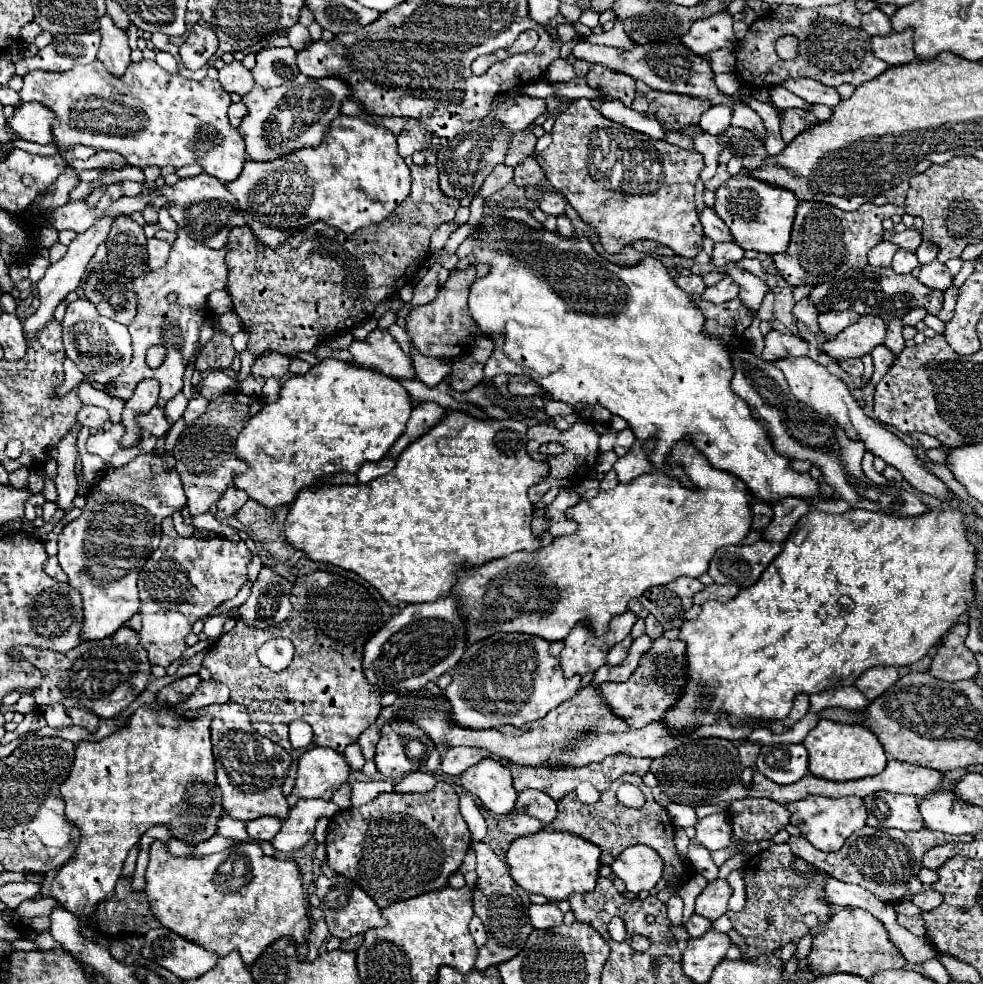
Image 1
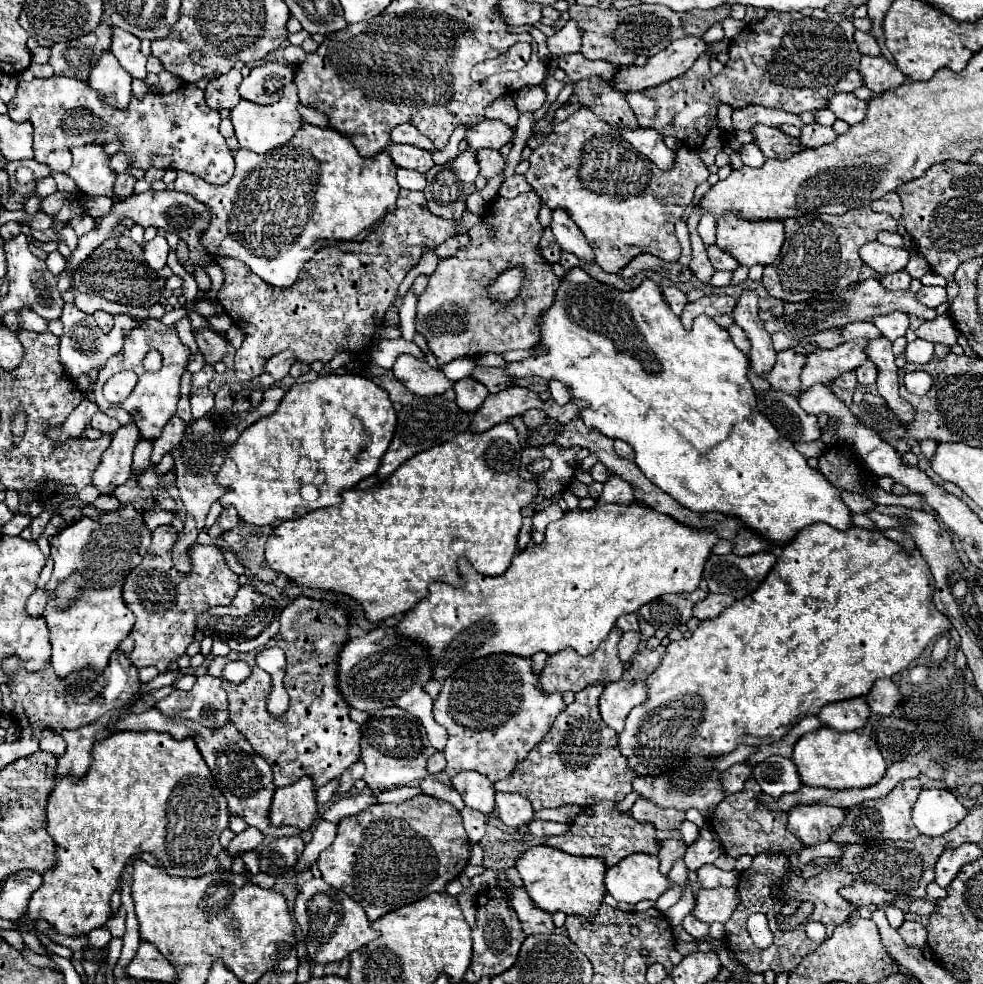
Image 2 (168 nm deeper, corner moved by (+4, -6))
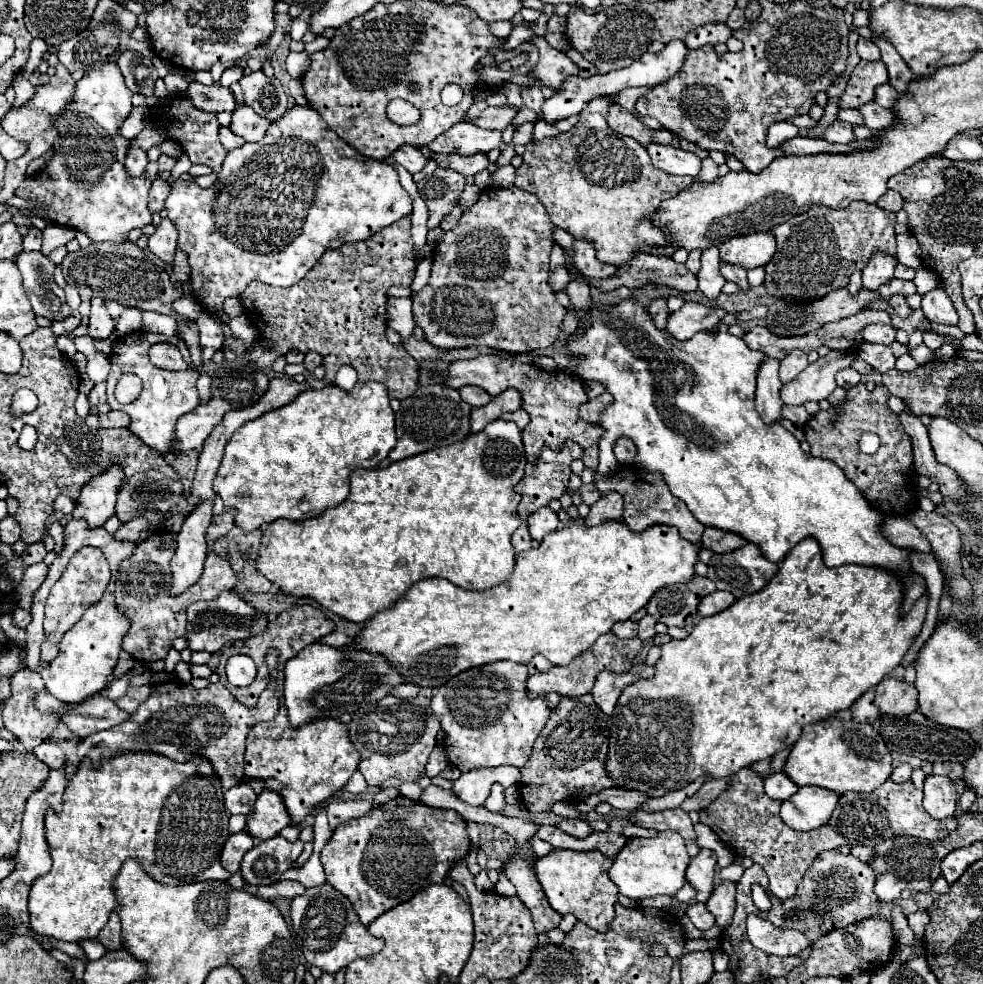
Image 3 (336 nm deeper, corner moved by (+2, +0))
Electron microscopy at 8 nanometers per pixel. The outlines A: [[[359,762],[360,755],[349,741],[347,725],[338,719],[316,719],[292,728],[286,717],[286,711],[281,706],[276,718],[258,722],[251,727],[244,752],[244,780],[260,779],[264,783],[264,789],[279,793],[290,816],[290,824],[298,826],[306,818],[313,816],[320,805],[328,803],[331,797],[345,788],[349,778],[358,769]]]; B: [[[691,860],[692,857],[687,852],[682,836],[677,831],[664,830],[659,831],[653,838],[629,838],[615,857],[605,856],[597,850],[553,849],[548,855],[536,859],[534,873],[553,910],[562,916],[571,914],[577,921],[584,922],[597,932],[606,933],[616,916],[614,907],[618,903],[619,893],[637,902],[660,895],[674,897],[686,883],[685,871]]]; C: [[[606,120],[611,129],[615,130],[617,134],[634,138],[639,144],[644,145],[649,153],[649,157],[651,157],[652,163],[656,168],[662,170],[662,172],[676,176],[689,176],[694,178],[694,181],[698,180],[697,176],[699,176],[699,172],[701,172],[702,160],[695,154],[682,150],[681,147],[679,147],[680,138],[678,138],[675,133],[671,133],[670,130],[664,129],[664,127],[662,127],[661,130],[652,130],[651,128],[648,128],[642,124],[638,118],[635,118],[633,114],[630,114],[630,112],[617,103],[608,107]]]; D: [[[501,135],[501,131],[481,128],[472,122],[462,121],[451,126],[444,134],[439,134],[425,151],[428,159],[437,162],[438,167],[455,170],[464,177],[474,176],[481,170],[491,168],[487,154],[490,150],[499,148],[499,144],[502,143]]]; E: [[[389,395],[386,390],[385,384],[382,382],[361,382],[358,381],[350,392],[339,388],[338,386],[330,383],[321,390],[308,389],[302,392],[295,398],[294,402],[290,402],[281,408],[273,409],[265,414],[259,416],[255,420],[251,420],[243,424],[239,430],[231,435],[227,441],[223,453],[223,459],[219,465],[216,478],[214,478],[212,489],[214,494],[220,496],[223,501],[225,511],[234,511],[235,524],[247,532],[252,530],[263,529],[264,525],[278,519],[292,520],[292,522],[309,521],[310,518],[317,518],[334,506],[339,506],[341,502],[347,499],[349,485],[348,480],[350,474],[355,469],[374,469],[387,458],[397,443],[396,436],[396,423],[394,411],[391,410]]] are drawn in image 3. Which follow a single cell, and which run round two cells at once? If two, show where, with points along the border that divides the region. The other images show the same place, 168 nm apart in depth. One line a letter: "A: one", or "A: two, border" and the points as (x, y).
A: one
B: two, border (614, 857), (608, 869), (608, 877), (620, 892)
C: two, border (646, 147), (651, 142), (678, 147)
D: two, border (427, 153), (458, 153), (460, 155), (484, 153), (486, 155)
E: one

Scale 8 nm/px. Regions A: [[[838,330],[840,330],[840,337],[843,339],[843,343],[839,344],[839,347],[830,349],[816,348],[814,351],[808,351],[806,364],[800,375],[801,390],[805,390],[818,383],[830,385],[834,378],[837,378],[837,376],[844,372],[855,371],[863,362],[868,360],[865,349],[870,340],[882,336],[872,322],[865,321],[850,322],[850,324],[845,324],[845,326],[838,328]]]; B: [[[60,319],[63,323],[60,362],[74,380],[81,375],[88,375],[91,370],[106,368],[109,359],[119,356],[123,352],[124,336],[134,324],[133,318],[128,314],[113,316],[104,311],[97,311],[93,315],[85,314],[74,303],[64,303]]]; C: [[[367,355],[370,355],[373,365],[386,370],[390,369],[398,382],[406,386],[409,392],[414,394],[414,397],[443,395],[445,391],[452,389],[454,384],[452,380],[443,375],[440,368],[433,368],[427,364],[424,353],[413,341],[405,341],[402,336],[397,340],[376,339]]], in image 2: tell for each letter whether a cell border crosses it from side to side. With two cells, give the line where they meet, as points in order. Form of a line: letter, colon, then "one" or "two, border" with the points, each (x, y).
A: two, border (870, 339), (858, 338), (843, 341)
B: two, border (92, 315), (98, 326), (105, 332), (112, 327), (114, 316)
C: two, border (425, 361), (405, 352), (401, 353), (394, 360), (390, 369)

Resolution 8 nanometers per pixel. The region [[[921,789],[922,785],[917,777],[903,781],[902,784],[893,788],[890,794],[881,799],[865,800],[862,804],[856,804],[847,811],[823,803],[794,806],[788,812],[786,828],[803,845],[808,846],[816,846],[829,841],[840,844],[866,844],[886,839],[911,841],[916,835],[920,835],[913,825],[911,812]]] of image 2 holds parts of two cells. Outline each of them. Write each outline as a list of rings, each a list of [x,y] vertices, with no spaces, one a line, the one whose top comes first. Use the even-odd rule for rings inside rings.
[[[912,778],[897,785],[890,794],[881,799],[865,800],[862,804],[856,804],[855,807],[846,811],[845,821],[841,828],[831,833],[831,841],[840,844],[866,844],[886,839],[903,841],[915,839],[920,833],[913,825],[911,812],[921,789],[920,779]]]
[[[827,804],[794,806],[788,812],[787,830],[803,845],[816,846],[831,841],[831,833],[841,828],[846,811]]]

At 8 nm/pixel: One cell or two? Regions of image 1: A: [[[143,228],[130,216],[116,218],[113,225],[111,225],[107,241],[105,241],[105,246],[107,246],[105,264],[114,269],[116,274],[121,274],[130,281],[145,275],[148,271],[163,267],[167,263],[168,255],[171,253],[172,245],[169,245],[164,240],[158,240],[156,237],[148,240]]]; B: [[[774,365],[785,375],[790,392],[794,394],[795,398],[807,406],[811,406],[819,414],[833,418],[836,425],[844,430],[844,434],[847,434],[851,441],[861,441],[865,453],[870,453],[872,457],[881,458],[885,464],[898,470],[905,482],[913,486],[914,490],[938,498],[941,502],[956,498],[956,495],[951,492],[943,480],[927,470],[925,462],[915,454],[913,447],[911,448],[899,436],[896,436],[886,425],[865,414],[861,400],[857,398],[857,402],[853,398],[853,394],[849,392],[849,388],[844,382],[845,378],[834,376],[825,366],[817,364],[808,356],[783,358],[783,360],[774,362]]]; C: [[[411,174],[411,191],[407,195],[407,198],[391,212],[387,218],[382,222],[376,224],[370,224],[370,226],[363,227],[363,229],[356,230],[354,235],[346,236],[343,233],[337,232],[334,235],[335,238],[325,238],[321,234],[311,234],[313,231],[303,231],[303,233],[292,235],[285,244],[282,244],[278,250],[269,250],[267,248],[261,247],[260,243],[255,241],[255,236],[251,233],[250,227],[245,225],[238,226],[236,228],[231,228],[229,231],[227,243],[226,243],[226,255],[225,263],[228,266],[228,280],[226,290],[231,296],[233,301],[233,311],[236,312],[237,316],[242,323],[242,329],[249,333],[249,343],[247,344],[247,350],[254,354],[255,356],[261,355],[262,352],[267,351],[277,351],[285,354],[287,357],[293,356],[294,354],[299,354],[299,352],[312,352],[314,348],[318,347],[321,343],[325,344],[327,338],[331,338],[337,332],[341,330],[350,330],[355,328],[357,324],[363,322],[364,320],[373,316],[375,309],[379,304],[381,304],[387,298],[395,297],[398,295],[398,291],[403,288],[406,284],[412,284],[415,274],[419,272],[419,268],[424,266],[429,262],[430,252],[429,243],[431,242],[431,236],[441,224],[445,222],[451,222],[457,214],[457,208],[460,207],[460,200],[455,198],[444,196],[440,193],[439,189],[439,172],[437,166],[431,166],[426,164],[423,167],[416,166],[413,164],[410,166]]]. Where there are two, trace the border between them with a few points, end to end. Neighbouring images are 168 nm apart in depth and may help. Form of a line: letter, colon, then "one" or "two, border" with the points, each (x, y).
A: two, border (148, 240), (146, 242), (148, 270)
B: one
C: one

